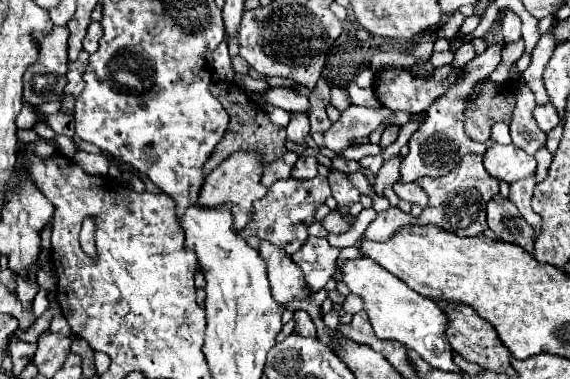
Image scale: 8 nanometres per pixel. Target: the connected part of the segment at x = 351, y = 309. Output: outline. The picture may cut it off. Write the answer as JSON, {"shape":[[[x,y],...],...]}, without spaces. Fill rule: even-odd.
{"shape":[[[349,293],[345,303],[343,303],[343,309],[345,309],[345,313],[355,315],[355,313],[359,313],[363,309],[363,299],[359,295],[355,295],[355,293]]]}

